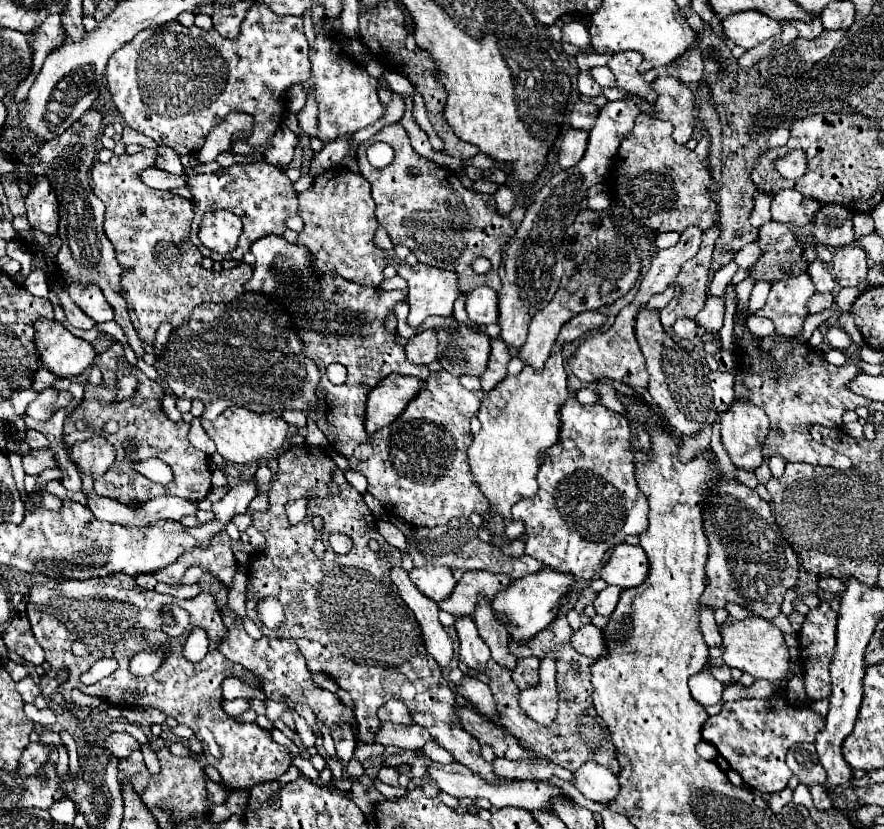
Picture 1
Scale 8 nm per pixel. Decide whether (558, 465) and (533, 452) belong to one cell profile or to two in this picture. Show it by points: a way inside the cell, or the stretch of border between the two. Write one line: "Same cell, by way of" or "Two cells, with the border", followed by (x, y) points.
Two cells, with the border (525, 535), (525, 523), (515, 520), (511, 510), (517, 502), (529, 499), (537, 493), (538, 484), (536, 477), (545, 458)

